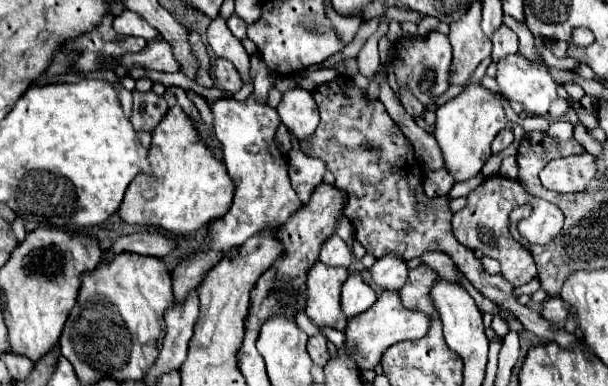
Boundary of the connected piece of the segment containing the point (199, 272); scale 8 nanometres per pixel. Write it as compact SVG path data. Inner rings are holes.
M221 98L221 100L207 100L211 114L213 114L213 132L217 136L217 140L223 144L223 156L225 156L225 164L227 164L227 172L235 182L235 198L233 204L229 208L229 212L223 218L215 218L209 224L209 244L207 250L197 254L193 252L191 256L187 256L185 260L181 260L177 264L177 268L173 270L173 292L177 298L177 304L185 298L185 294L193 288L199 286L199 282L203 280L203 276L207 274L207 270L211 270L231 248L241 246L247 238L251 238L253 234L265 230L267 226L283 226L287 222L287 218L301 206L291 182L289 182L289 174L287 174L287 162L281 156L277 144L275 144L275 132L277 126L281 124L277 110L269 108L265 104L255 102L253 98L247 100L235 100L235 98Z

